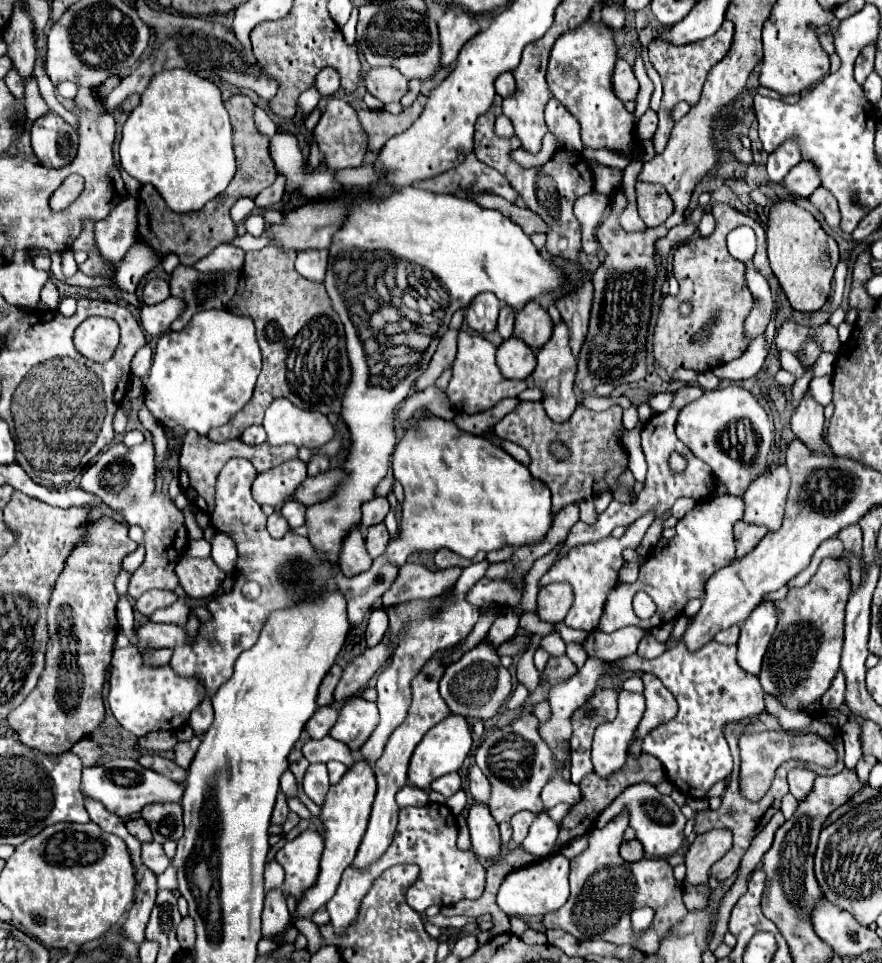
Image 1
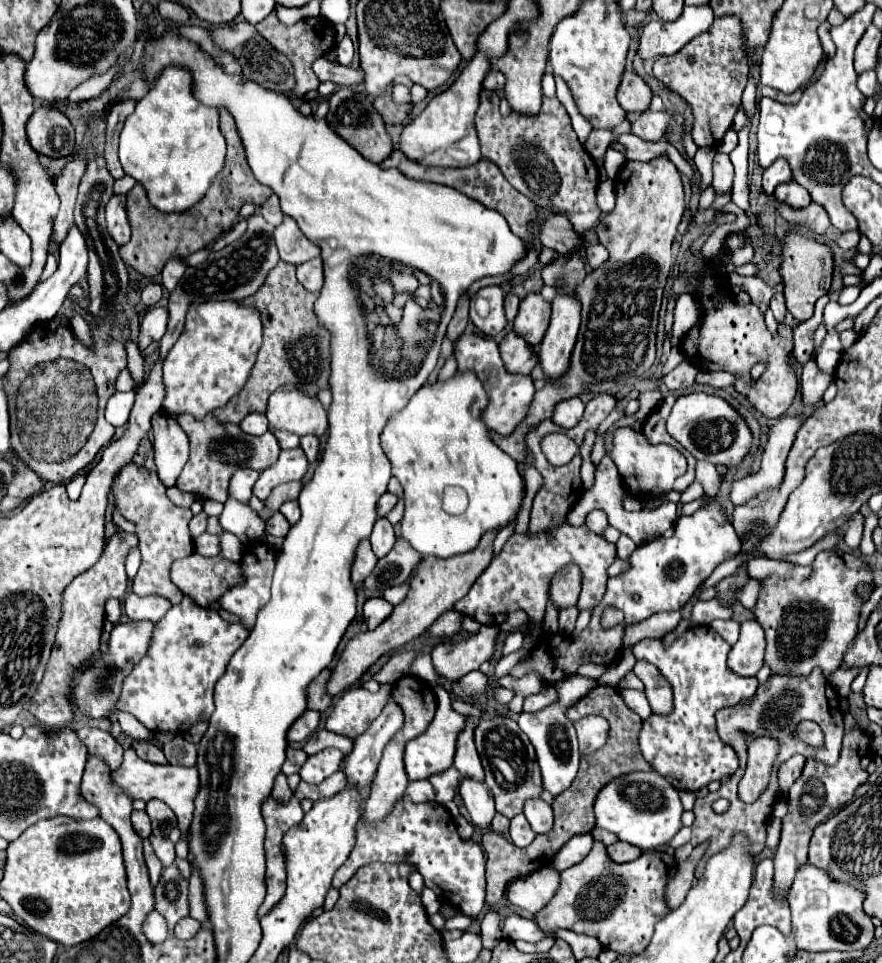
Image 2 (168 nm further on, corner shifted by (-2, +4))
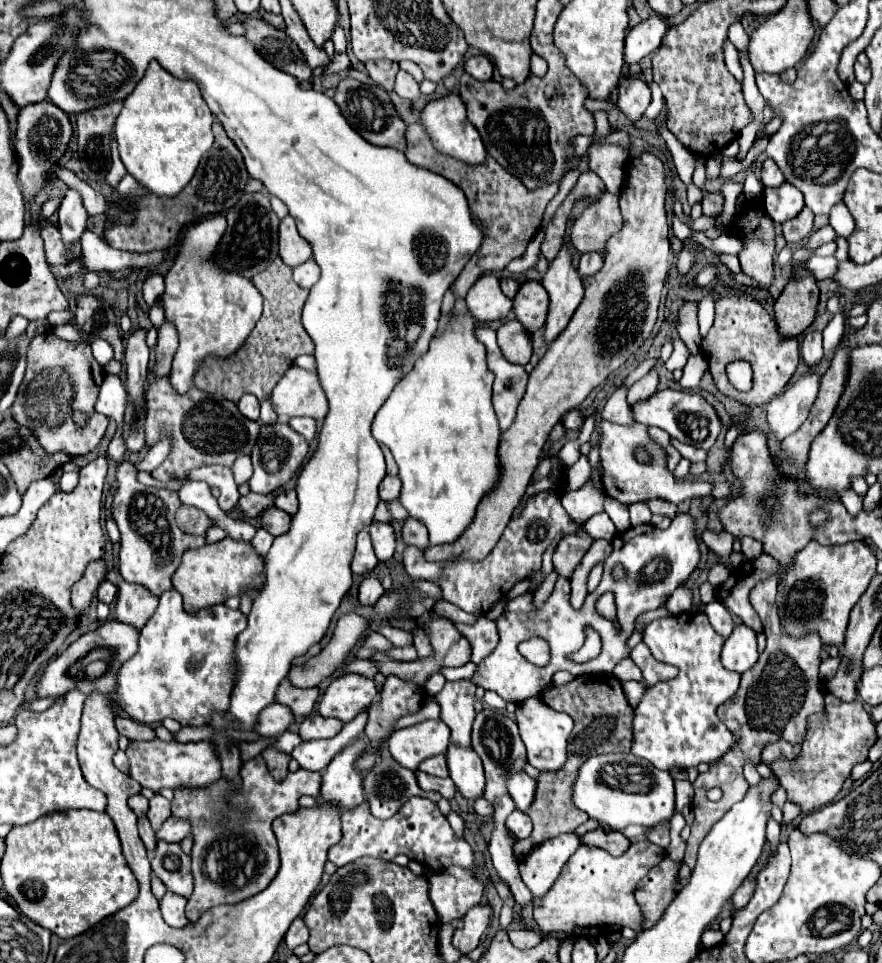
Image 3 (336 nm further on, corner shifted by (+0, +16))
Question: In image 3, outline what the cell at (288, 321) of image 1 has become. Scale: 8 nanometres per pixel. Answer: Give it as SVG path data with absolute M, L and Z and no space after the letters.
M276 258L264 272L256 274L252 282L264 298L264 314L258 320L256 330L232 358L206 360L194 378L196 388L204 392L216 392L232 402L238 402L244 394L254 394L258 400L266 400L276 382L294 364L294 360L302 354L314 352L312 338L308 336L300 320L308 290L300 288L292 280L292 268L286 266L280 258Z

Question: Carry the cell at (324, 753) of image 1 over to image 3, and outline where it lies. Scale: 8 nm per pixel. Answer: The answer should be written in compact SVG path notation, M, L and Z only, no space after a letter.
M320 714L304 718L300 724L300 738L302 740L320 740L320 738L332 738L340 732L342 722L336 718L324 718Z

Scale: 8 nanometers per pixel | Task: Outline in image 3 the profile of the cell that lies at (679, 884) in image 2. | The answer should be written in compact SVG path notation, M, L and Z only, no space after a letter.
M668 856L640 880L636 888L636 900L644 912L644 928L652 928L660 920L660 914L676 896L680 862L670 860Z

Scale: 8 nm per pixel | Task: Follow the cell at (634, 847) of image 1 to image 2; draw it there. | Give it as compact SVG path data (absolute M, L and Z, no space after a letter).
M620 840L614 842L614 844L610 844L610 846L606 846L606 852L608 852L610 860L614 860L618 864L632 862L632 860L636 860L642 854L640 848L634 848L632 844L626 844L626 842L620 842Z

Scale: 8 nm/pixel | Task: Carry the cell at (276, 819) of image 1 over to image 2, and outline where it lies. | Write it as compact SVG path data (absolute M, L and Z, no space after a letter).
M278 774L276 780L274 780L274 786L272 786L272 798L286 804L290 800L290 796L292 796L292 790L290 790L290 786L286 782L286 776Z

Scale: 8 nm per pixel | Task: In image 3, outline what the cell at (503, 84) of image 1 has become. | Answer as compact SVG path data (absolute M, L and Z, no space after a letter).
M478 54L478 56L468 58L466 64L464 64L464 68L466 68L466 72L468 72L470 76L474 76L476 80L490 80L494 66L492 66L492 60L490 60L488 56Z

